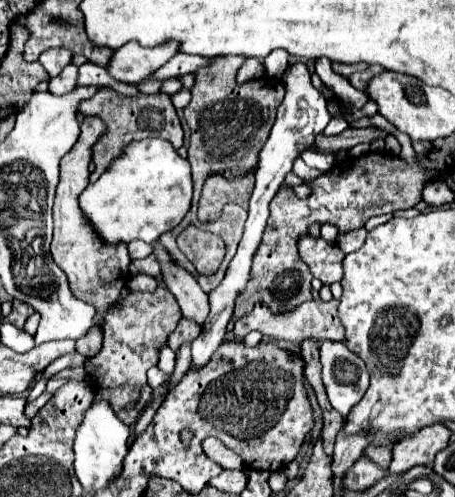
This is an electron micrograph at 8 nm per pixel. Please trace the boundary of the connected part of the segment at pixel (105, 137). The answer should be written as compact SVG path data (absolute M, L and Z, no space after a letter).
M101 87L91 99L81 101L79 111L83 115L101 117L107 125L107 131L93 145L95 171L91 173L89 181L95 181L101 173L105 173L105 169L109 169L109 165L117 157L121 157L121 153L125 151L125 145L129 145L133 141L141 141L147 137L161 137L161 139L167 139L175 149L179 149L183 145L183 129L181 129L179 117L175 113L175 107L167 93L155 93L155 95L141 93L137 97L123 97L123 95L115 93L111 87Z

